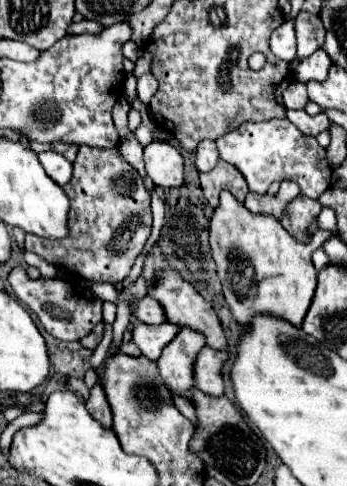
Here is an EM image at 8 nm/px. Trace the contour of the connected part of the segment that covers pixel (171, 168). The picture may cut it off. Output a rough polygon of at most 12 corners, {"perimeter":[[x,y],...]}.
{"perimeter":[[169,142],[145,148],[145,168],[155,186],[185,182],[183,156]]}

